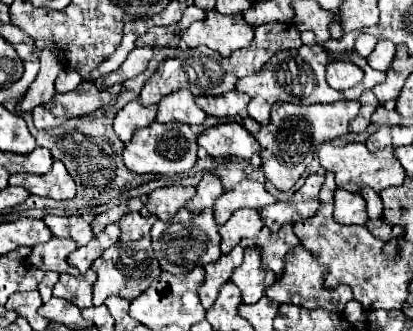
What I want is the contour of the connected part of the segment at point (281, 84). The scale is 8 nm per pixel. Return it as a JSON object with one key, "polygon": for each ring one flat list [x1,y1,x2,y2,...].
{"polygon":[[301,45,299,49,293,49,293,51,277,51,277,55,273,55,273,59,269,59,269,63,265,63,265,67,261,71,237,81,237,89,245,91,251,97,251,101,247,105,249,117,255,119,257,123,265,125,265,123,269,123,269,109,277,101,289,101,293,105,315,105,315,103,333,103,339,99,359,99,359,95,365,89,371,89,373,85,385,81,385,73,371,69,363,57,351,55,345,59,349,59,351,63,359,63,361,71,365,73,363,81,353,89,333,91,325,81,325,67,329,65,331,57,323,51,321,45,311,45,311,47]]}

